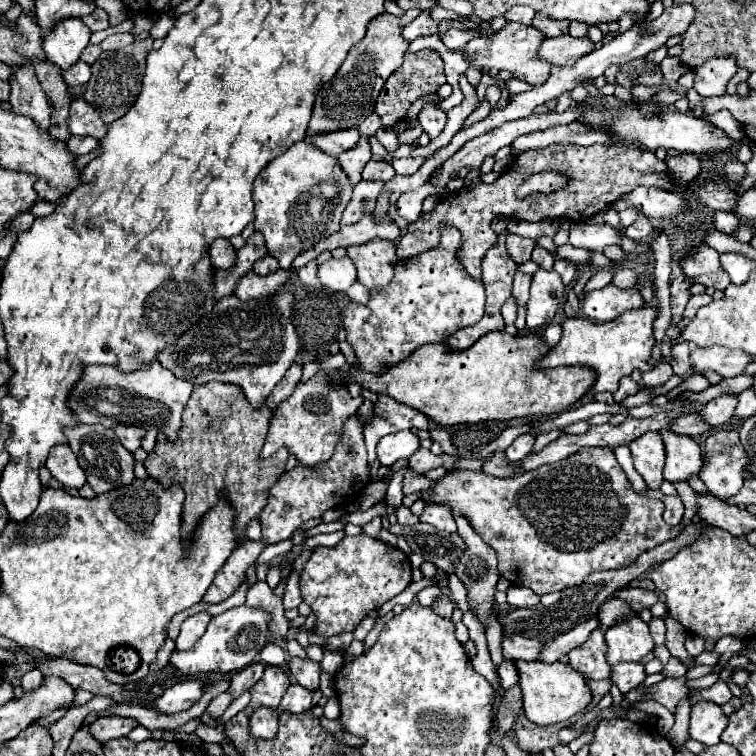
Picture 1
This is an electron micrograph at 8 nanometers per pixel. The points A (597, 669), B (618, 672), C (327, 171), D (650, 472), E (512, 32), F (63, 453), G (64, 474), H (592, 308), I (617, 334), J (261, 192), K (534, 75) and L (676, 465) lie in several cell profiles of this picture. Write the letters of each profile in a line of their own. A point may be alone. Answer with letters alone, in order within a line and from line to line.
A
B
C J
D
E K
F G
H
I
L

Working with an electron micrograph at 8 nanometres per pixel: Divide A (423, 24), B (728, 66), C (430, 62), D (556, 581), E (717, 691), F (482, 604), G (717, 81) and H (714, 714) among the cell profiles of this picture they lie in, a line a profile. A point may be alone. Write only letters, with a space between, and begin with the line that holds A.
A
B G
C
D
E
F
H

